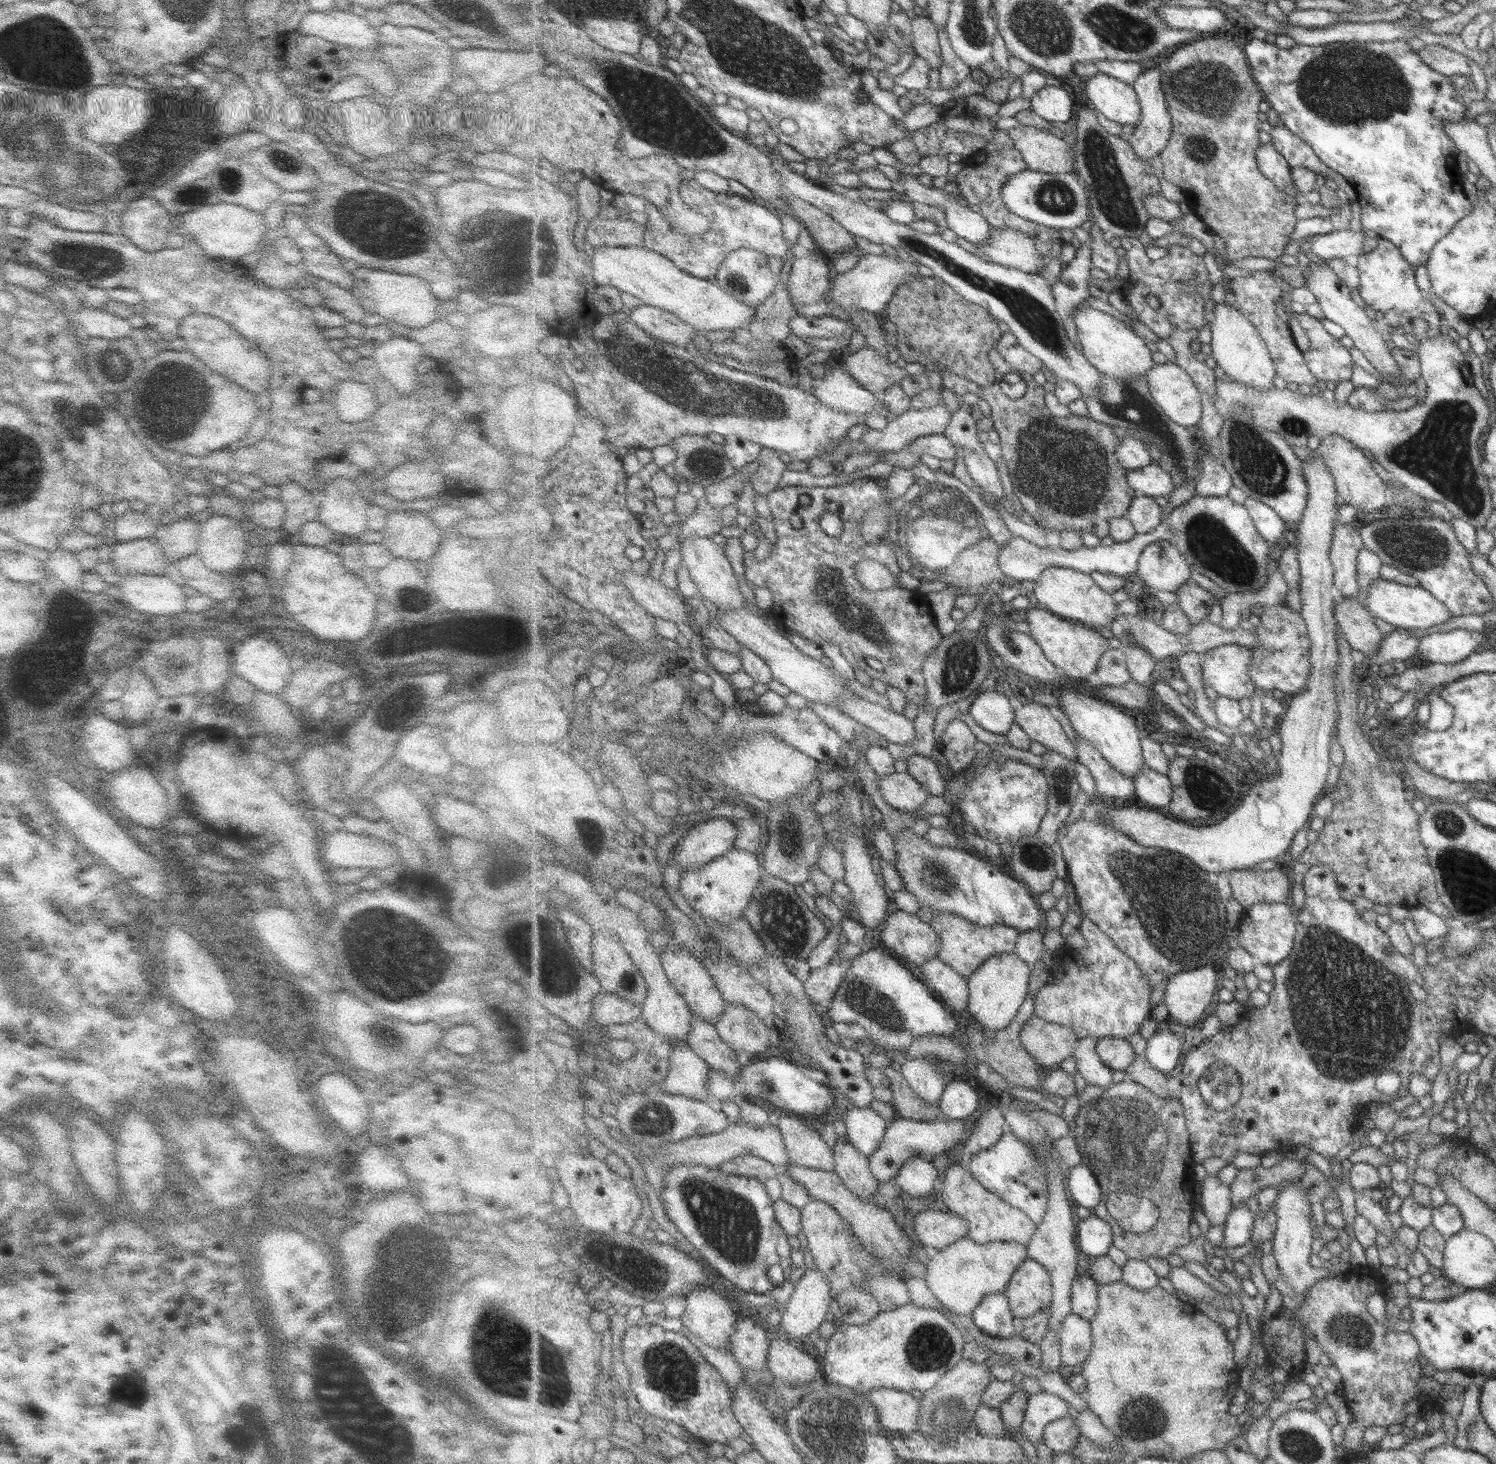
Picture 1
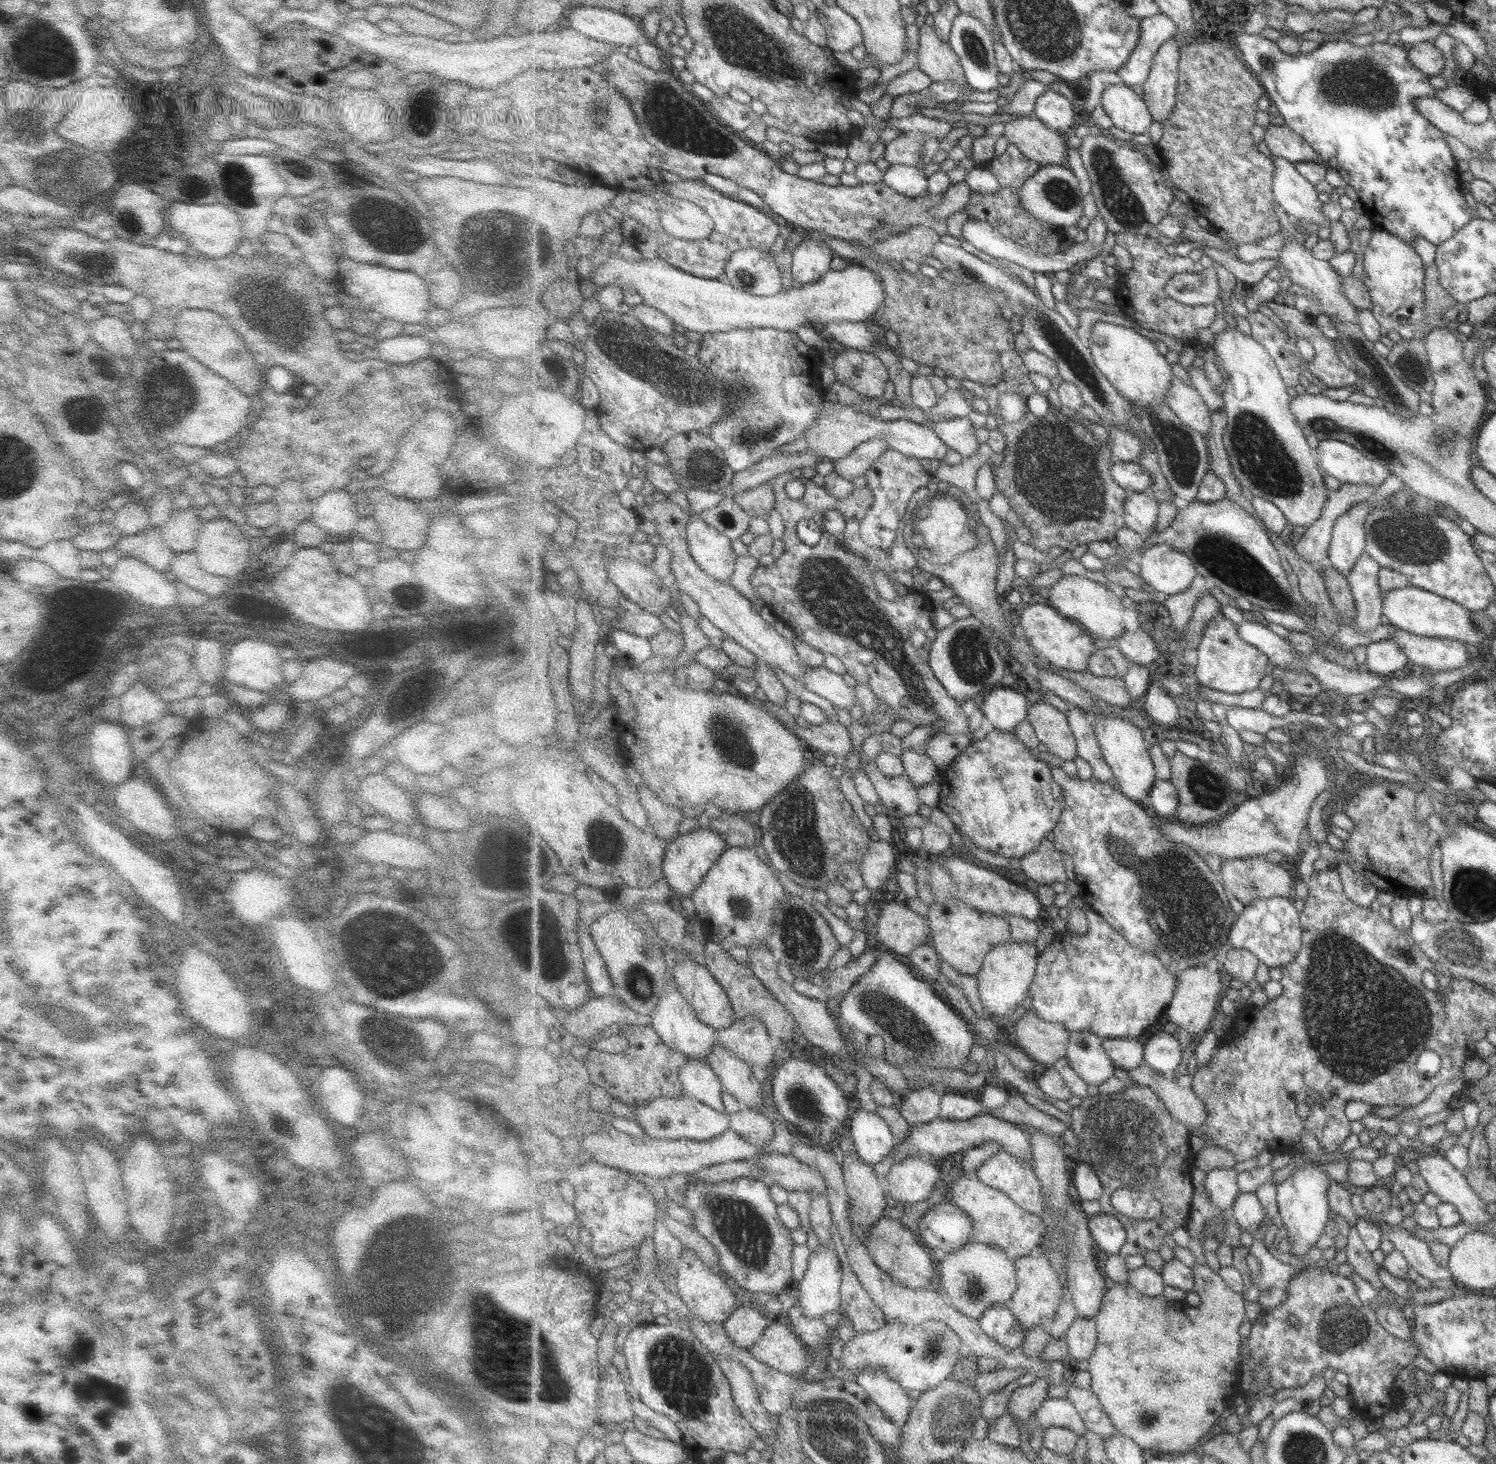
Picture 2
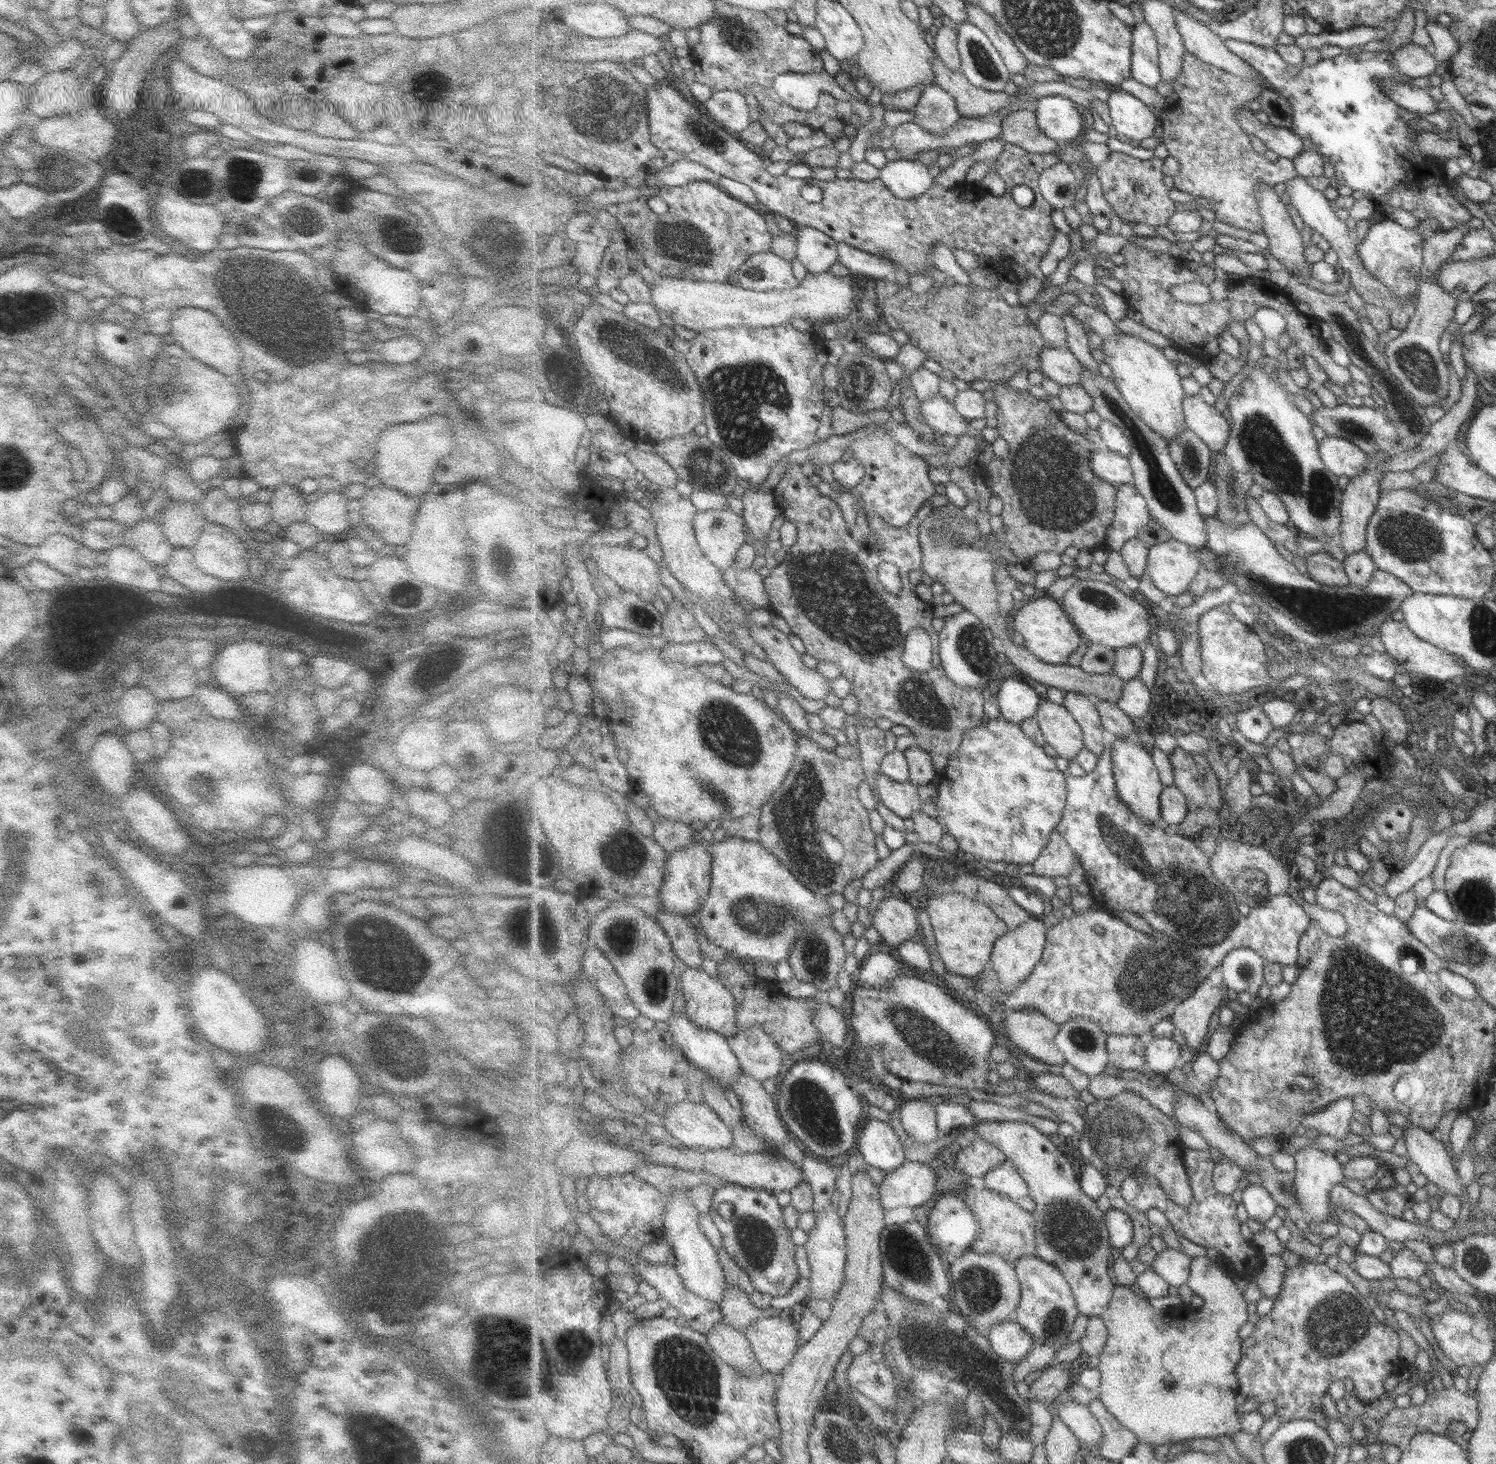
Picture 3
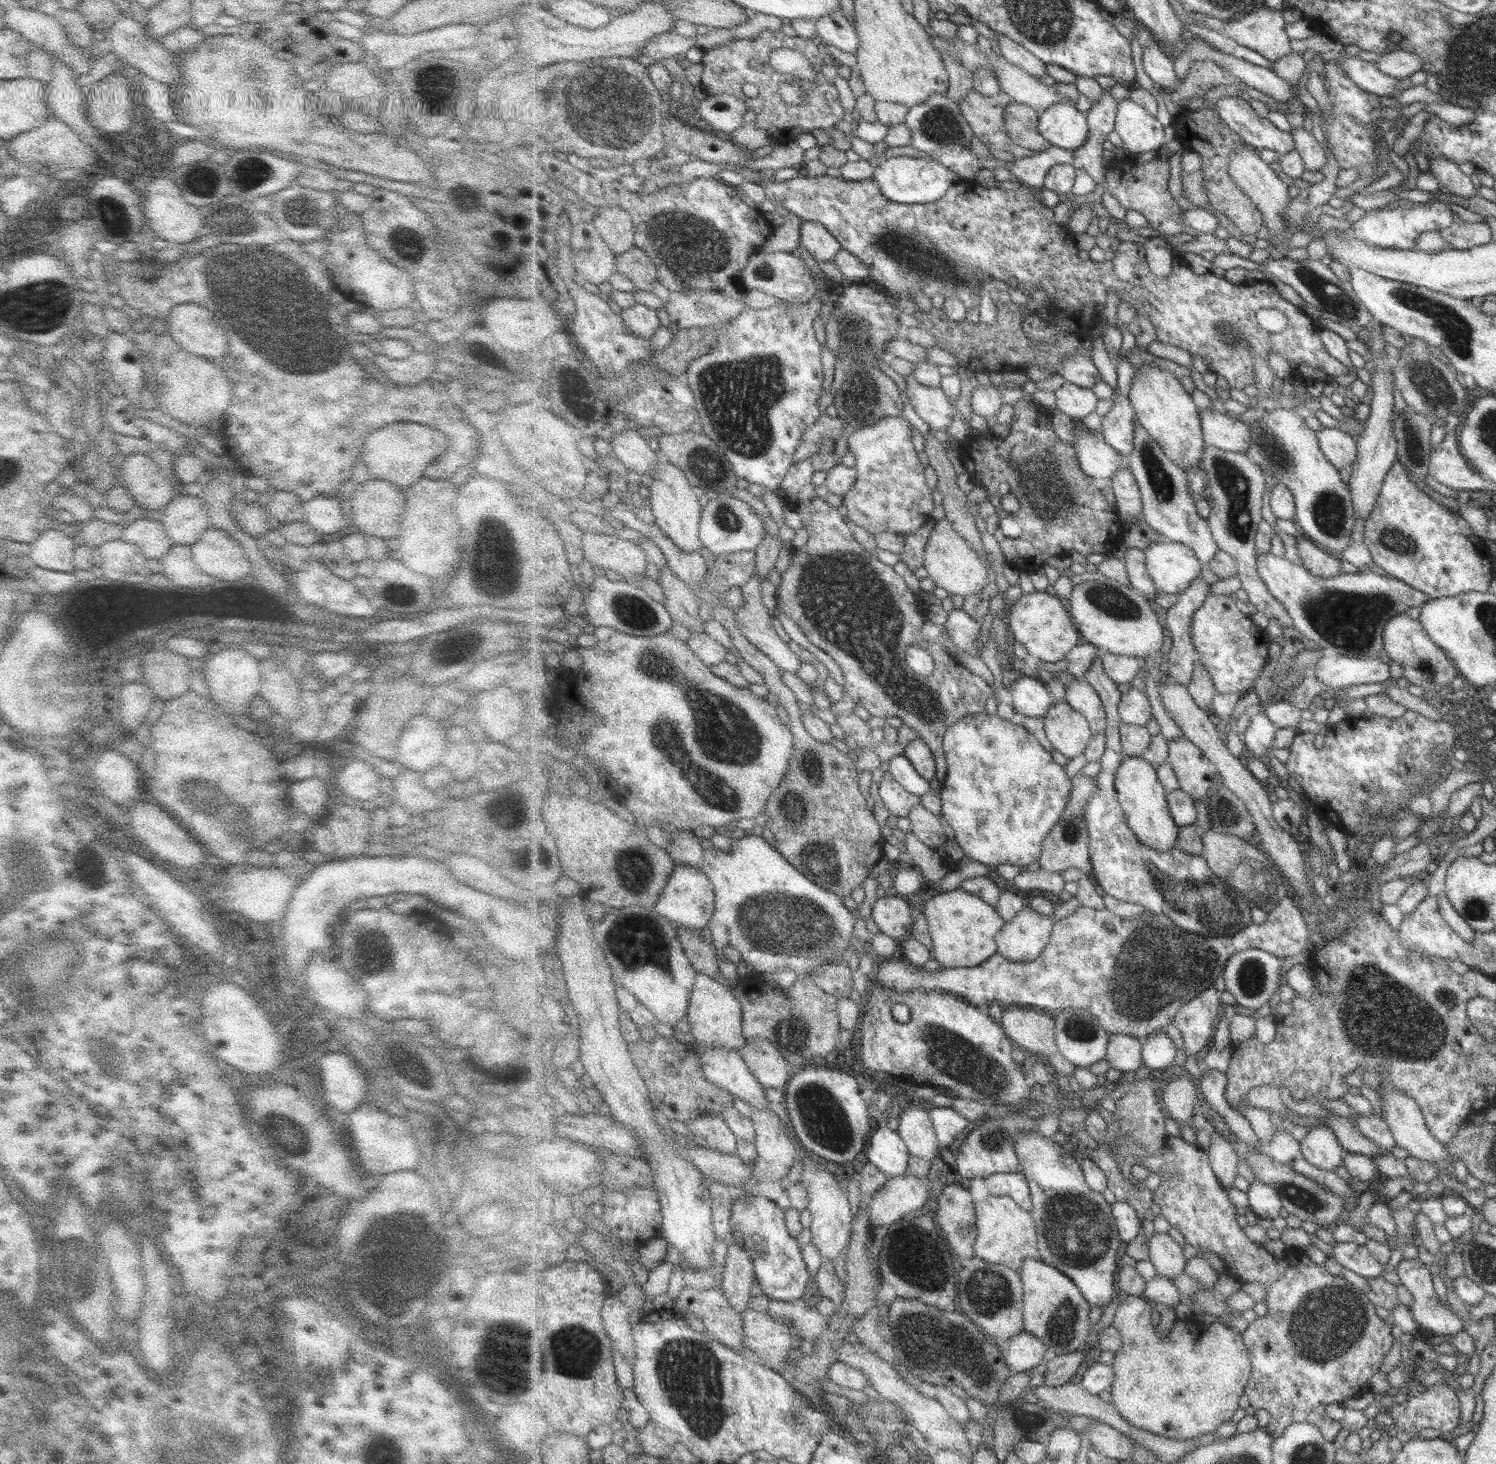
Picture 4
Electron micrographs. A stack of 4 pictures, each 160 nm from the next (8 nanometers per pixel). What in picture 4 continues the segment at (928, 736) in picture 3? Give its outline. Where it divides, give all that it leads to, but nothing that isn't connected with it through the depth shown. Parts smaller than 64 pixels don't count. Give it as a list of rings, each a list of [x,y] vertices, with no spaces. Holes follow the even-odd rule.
[[[815,456],[796,462],[787,472],[781,490],[785,492],[783,500],[787,507],[799,514],[803,528],[807,530],[808,541],[805,545],[793,549],[793,557],[787,570],[781,574],[781,583],[777,588],[777,604],[789,618],[794,621],[812,644],[833,658],[842,671],[844,689],[859,705],[865,707],[872,716],[896,716],[917,732],[934,752],[937,774],[935,778],[943,786],[948,775],[948,760],[944,753],[944,738],[949,728],[959,719],[967,715],[985,713],[987,700],[995,691],[981,676],[973,674],[963,667],[955,657],[941,658],[935,674],[923,676],[917,674],[906,661],[907,649],[917,644],[927,647],[923,638],[923,608],[919,598],[913,594],[912,573],[924,567],[924,552],[931,536],[931,526],[924,524],[919,532],[904,536],[905,545],[899,553],[900,561],[909,568],[909,576],[895,572],[891,564],[883,564],[879,556],[867,551],[859,544],[859,536],[855,536],[855,528],[843,520],[843,511],[829,505],[817,497],[813,485],[813,474],[817,472],[815,464],[833,464],[829,456]]]

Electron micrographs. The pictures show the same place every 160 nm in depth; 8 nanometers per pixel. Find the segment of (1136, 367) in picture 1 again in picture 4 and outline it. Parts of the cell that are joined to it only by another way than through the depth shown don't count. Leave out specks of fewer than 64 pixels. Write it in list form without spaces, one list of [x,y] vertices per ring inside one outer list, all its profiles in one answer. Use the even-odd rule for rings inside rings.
[[[1143,365],[1135,370],[1135,381],[1129,393],[1131,406],[1139,424],[1159,443],[1166,455],[1183,471],[1202,465],[1206,440],[1202,429],[1199,408],[1193,396],[1183,387],[1181,381],[1170,370],[1159,369],[1157,365]]]

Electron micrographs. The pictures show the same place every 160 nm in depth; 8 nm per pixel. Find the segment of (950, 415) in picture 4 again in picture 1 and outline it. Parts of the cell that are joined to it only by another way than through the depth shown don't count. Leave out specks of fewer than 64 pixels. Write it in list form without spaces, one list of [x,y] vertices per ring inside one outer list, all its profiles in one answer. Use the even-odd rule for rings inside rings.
[[[960,404],[944,435],[950,437],[958,454],[962,454],[967,472],[975,485],[989,490],[1001,502],[1005,494],[995,466],[996,460],[986,453],[984,442],[979,440],[978,425],[979,422],[971,416],[971,407]]]

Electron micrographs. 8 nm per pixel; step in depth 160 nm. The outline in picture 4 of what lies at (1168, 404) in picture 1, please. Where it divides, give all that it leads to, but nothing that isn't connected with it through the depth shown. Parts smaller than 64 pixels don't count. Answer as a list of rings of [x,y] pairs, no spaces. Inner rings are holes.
[[[1215,410],[1201,412],[1202,429],[1207,445],[1224,451],[1247,452],[1252,437],[1251,423],[1243,423]]]

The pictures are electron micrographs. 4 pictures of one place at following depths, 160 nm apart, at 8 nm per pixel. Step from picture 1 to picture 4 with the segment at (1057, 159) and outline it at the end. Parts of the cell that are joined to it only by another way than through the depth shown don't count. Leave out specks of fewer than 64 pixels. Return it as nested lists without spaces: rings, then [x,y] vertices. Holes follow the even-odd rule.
[[[1011,101],[1005,109],[1007,134],[1014,145],[1041,152],[1052,147],[1051,142],[1039,133],[1040,112],[1026,104]]]

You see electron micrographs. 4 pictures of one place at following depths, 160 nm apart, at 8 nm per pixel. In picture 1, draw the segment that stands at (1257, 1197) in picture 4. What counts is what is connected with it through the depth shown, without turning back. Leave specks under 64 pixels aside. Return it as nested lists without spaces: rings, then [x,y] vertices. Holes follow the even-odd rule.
[[[1234,1204],[1233,1210],[1229,1212],[1224,1222],[1222,1242],[1224,1247],[1237,1248],[1250,1242],[1256,1218],[1257,1215],[1254,1215],[1245,1204]]]

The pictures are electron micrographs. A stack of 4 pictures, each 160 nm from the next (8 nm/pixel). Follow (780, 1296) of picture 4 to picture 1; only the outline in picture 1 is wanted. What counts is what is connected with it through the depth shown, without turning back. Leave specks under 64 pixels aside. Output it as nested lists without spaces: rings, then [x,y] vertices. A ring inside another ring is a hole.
[[[674,1166],[664,1170],[664,1184],[666,1187],[658,1195],[665,1208],[666,1214],[675,1229],[691,1243],[691,1250],[708,1266],[708,1268],[723,1278],[733,1288],[745,1293],[765,1294],[767,1290],[773,1293],[779,1287],[769,1280],[769,1268],[779,1264],[783,1268],[785,1279],[789,1281],[789,1270],[793,1270],[791,1244],[789,1235],[777,1222],[774,1202],[767,1194],[762,1181],[727,1174],[718,1168],[705,1166]]]

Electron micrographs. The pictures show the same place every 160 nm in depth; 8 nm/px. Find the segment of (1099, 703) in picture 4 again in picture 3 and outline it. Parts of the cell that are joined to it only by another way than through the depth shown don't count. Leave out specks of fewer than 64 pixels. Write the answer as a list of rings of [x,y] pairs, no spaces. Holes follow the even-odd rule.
[[[1068,692],[1064,693],[1063,704],[1082,726],[1086,747],[1099,758],[1106,750],[1106,743],[1103,742],[1102,716],[1094,700],[1081,693]]]

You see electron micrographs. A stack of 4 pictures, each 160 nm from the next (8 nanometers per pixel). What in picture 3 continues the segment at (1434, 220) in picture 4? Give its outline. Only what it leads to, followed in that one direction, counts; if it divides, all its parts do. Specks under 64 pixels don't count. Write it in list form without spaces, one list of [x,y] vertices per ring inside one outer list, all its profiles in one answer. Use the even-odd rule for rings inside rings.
[[[1385,216],[1382,221],[1371,224],[1365,238],[1358,244],[1358,253],[1364,262],[1365,268],[1384,282],[1391,292],[1399,298],[1410,299],[1414,290],[1421,283],[1424,240],[1438,231],[1439,225],[1433,219],[1419,221],[1416,229],[1407,229]]]

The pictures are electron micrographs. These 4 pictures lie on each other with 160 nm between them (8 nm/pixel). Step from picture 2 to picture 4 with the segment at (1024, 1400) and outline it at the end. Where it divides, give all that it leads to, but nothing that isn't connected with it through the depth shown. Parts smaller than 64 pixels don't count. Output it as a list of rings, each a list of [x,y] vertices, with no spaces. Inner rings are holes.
[[[1080,1351],[1052,1355],[1047,1363],[1043,1384],[1048,1387],[1060,1387],[1069,1383],[1071,1376],[1075,1377],[1079,1372],[1083,1360],[1083,1354]]]

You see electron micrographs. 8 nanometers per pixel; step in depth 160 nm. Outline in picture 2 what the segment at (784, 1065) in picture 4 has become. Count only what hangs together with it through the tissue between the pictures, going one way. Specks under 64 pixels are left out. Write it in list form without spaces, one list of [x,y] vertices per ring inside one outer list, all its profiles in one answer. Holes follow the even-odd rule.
[[[755,1016],[739,1018],[729,1028],[717,1030],[718,1043],[736,1054],[749,1066],[769,1069],[775,1065],[777,1042],[766,1024]]]

